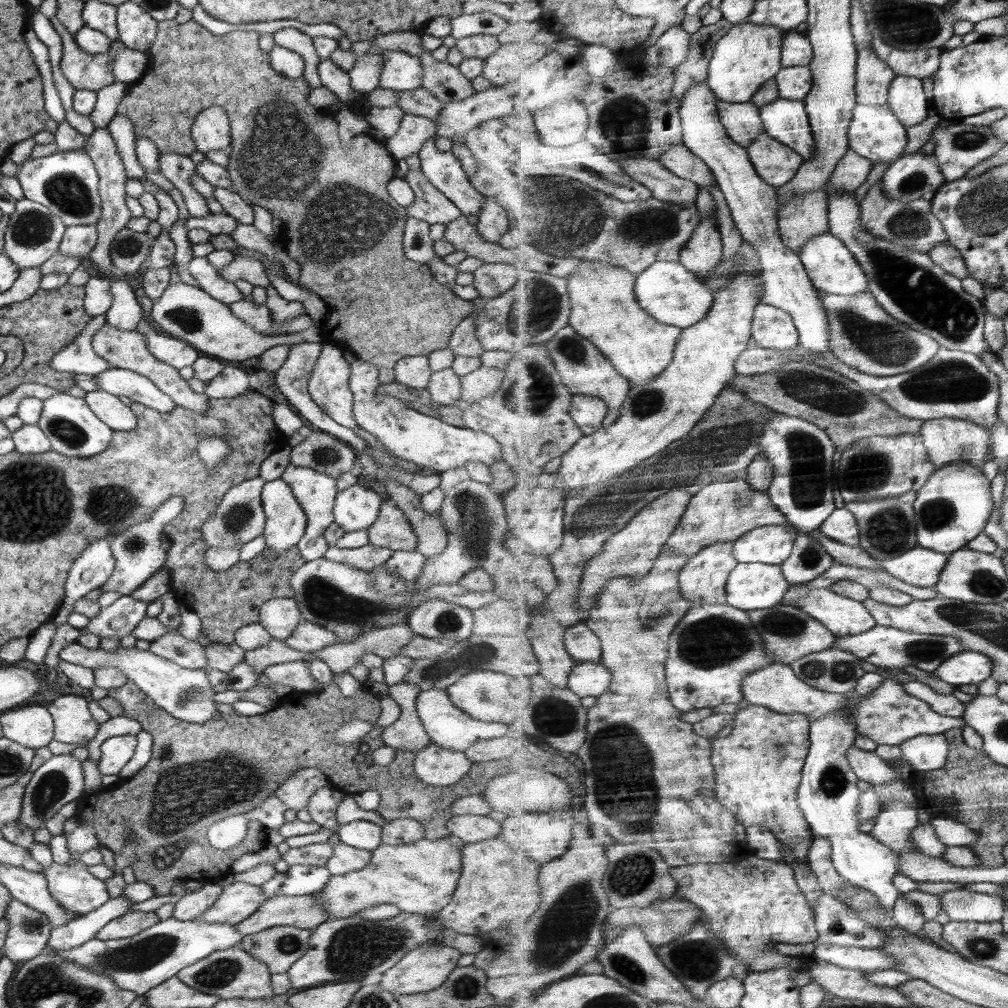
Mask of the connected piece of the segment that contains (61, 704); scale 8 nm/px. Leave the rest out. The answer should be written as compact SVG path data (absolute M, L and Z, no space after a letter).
M73 693L50 697L46 708L53 716L56 741L75 744L89 742L95 737L100 724L93 719L87 701L87 697Z

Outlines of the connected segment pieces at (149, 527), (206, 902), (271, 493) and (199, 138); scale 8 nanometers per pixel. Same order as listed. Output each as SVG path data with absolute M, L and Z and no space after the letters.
M174 496L163 502L151 516L150 520L129 526L122 532L117 532L109 536L111 551L115 560L110 580L103 584L102 592L119 592L122 595L131 595L134 590L140 588L152 574L163 568L167 559L166 548L161 542L164 536L166 524L183 512L183 497Z
M218 881L208 882L200 890L187 893L175 903L172 917L181 921L196 921L205 910L208 910L218 900L222 894L222 888Z
M278 478L265 482L261 492L265 529L262 536L268 548L277 555L288 547L296 546L304 536L307 516L293 495L290 486Z
M211 106L199 112L191 126L195 150L204 153L209 150L228 152L232 145L229 123L224 109L219 106Z

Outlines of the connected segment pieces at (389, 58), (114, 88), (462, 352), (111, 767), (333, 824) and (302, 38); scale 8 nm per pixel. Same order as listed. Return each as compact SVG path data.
M378 50L383 56L379 87L414 90L421 86L423 66L418 56L399 50Z
M114 81L104 88L97 90L97 101L89 117L94 123L95 130L104 128L117 115L118 105L127 93L127 84Z
M472 312L464 317L454 329L447 347L455 356L480 357L485 351L476 338L475 318L478 313Z
M130 731L111 736L101 744L99 770L102 775L118 774L131 759L137 745L137 737Z
M328 783L326 786L315 790L305 809L310 814L312 822L321 828L330 828L336 832L340 828L338 818L336 818L339 804L333 795L333 789L334 786Z
M283 28L273 34L273 39L276 45L291 50L304 59L303 80L309 84L312 91L320 88L322 83L316 67L320 64L321 58L315 51L313 38L295 28Z

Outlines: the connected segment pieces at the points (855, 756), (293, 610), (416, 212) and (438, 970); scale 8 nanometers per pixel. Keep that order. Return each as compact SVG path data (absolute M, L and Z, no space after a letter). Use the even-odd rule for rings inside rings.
M858 745L849 750L849 759L857 775L872 785L890 784L900 781L900 771L890 766L890 762L882 758L876 751L870 752L858 748Z
M271 598L260 607L259 624L273 639L288 638L303 620L294 598Z
M409 169L405 179L415 194L414 202L405 207L407 216L428 224L448 224L462 215L460 209L421 170Z
M430 942L421 944L418 948L402 956L402 959L394 967L384 972L378 985L394 994L394 996L434 990L444 984L448 975L457 967L461 956L460 951L441 944L432 944Z

